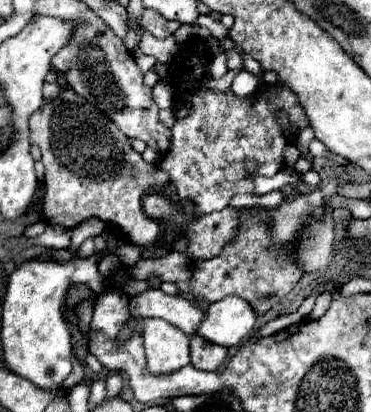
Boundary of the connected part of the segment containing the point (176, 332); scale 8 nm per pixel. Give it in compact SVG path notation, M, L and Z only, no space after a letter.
M143 319L147 369L153 375L175 373L189 365L189 335L161 319Z

